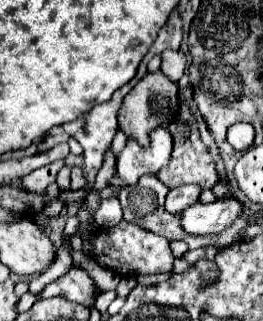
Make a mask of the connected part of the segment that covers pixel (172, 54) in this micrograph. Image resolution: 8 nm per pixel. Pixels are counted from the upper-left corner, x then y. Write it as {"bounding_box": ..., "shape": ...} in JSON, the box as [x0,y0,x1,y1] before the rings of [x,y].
{"bounding_box":[160,50,186,82],"shape":[[[164,50],[160,70],[174,82],[178,82],[186,68],[186,56],[182,50]]]}

